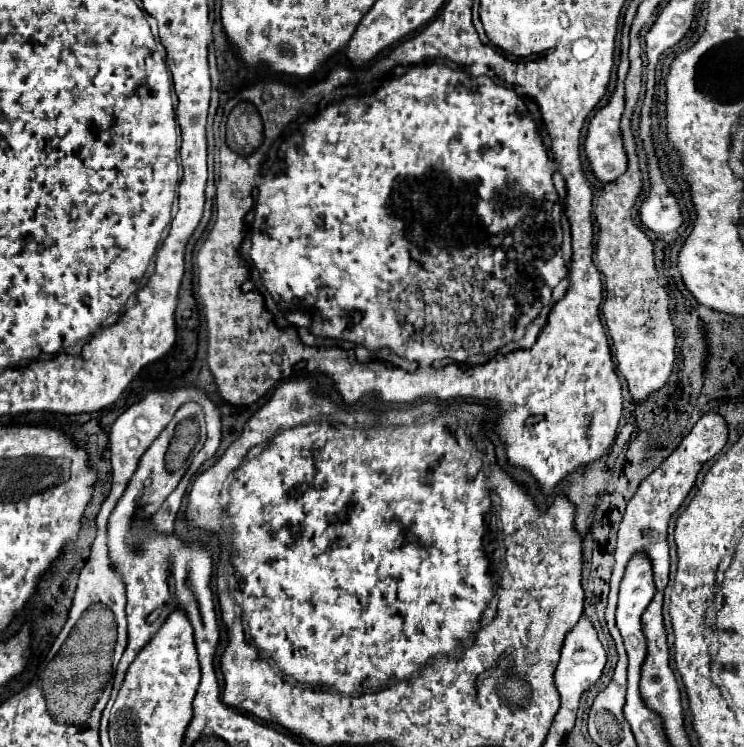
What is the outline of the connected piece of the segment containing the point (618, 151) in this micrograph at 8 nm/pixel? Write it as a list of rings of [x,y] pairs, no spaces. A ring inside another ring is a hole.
[[[625,30],[621,64],[619,64],[619,70],[617,70],[617,90],[613,92],[609,104],[605,108],[601,108],[591,118],[587,140],[585,140],[585,152],[587,152],[587,158],[589,158],[591,170],[601,182],[613,182],[627,170],[627,152],[623,148],[623,136],[621,136],[621,128],[619,128],[619,120],[621,120],[621,114],[623,114],[623,102],[625,102],[625,76],[627,76],[627,70],[629,70],[627,44],[629,44],[629,40],[627,40],[627,30]]]

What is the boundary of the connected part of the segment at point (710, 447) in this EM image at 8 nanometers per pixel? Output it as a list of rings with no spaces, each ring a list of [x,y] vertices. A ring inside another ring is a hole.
[[[705,414],[693,430],[681,440],[681,444],[675,448],[675,452],[657,468],[653,470],[637,488],[635,496],[629,500],[623,520],[619,524],[617,532],[617,548],[615,548],[615,566],[611,574],[611,592],[613,596],[613,584],[621,582],[623,570],[625,570],[625,552],[639,554],[643,552],[653,566],[653,580],[655,580],[655,598],[645,610],[645,620],[643,620],[643,632],[665,632],[663,628],[663,616],[661,616],[661,606],[663,606],[663,590],[667,586],[667,576],[669,576],[669,548],[667,548],[667,524],[673,512],[683,504],[687,494],[691,492],[697,472],[701,470],[703,462],[711,460],[715,454],[721,452],[721,448],[727,444],[727,424],[723,416],[719,414]]]

